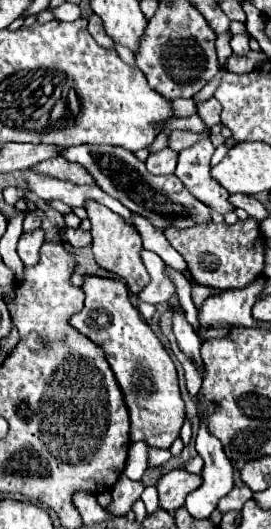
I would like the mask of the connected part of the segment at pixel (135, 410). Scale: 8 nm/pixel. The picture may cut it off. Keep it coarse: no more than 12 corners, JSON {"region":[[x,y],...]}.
{"region":[[84,277],[70,325],[102,347],[132,443],[184,423],[176,369],[122,281]]}

